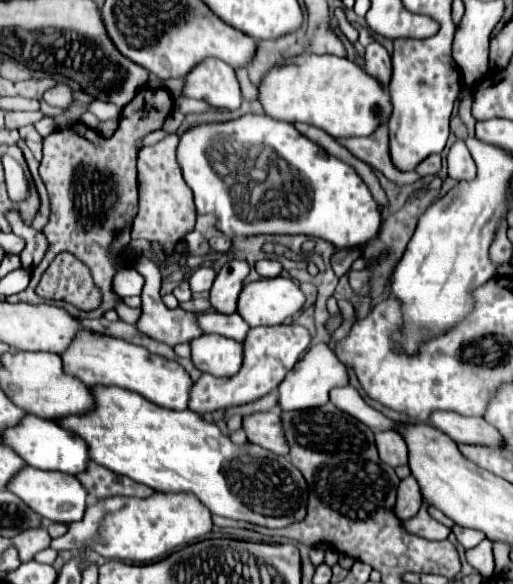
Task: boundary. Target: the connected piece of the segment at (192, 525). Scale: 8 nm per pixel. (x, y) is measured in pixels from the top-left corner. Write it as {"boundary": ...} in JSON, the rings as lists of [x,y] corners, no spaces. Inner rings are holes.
{"boundary":[[[152,494],[152,498],[144,498],[144,500],[140,500],[140,498],[106,498],[106,500],[100,500],[98,504],[92,504],[92,506],[88,506],[86,508],[86,514],[84,514],[84,518],[80,520],[80,522],[74,522],[74,524],[70,524],[70,540],[80,540],[78,544],[82,544],[82,542],[88,542],[88,538],[92,538],[92,550],[94,552],[98,552],[98,554],[102,554],[106,560],[124,560],[124,562],[134,562],[134,564],[150,564],[150,562],[158,562],[158,560],[162,560],[162,558],[166,558],[166,556],[170,556],[174,550],[180,550],[180,548],[184,548],[184,546],[190,546],[190,544],[196,544],[196,542],[200,542],[200,540],[204,540],[208,534],[212,532],[212,514],[204,508],[204,506],[200,506],[200,502],[196,502],[196,498],[192,498],[192,494]]]}

